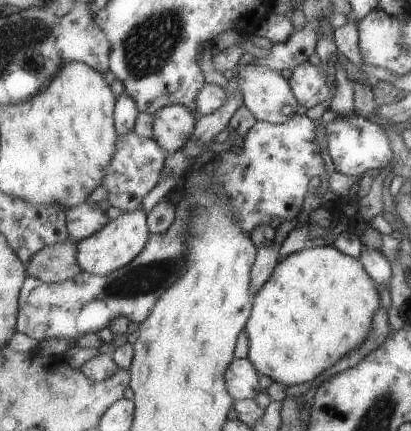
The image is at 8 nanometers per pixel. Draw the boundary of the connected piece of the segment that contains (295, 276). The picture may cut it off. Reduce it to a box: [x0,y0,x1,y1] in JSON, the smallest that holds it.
[246,245,380,387]

